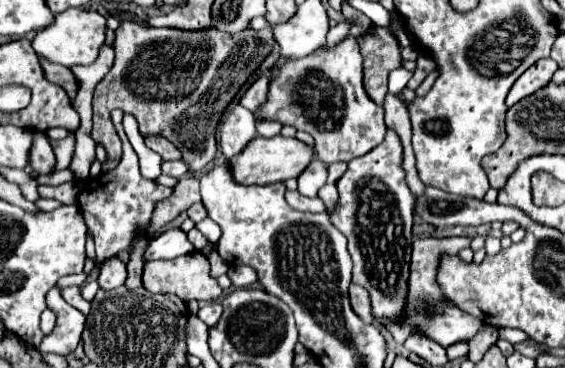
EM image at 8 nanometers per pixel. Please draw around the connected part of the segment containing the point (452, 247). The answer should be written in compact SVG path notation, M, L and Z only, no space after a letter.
M420 237L414 241L412 263L410 263L410 319L406 323L402 323L402 327L388 327L398 345L402 345L406 341L406 335L410 335L410 327L414 327L414 323L418 323L418 327L422 327L422 331L426 331L426 335L430 335L438 343L442 343L442 347L450 347L450 345L462 343L462 341L468 343L476 337L478 331L482 331L486 327L480 319L474 319L472 315L468 315L462 309L448 303L448 299L442 295L442 291L438 289L438 283L436 283L440 257L444 253L456 255L460 249L470 247L470 241L472 241L470 237L444 237L444 239Z

